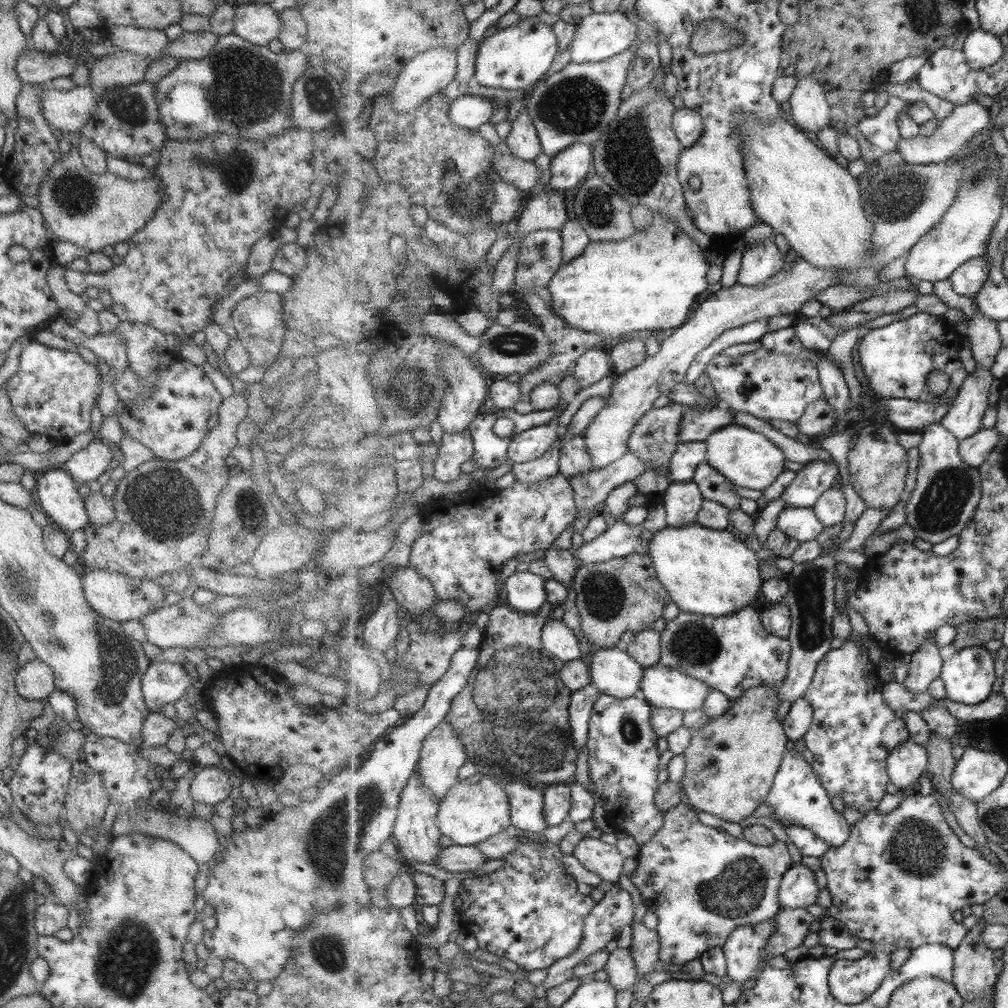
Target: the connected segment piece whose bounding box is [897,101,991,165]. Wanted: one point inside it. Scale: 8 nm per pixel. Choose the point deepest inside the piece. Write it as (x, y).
(966, 121)

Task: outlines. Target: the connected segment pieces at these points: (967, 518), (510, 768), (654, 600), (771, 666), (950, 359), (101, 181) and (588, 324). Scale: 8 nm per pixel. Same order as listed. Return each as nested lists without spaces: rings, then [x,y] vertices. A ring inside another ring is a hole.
[[[935,422],[921,430],[922,442],[920,450],[920,470],[917,487],[907,502],[907,525],[911,526],[917,537],[933,545],[941,543],[952,536],[960,536],[975,516],[979,504],[982,502],[982,475],[977,467],[970,467],[960,454],[959,439],[941,422]]]
[[[499,603],[487,610],[489,615],[489,621],[485,626],[486,638],[481,645],[481,656],[479,662],[472,672],[467,686],[453,698],[453,704],[446,716],[447,721],[455,728],[455,733],[459,735],[459,739],[465,744],[467,755],[469,759],[475,763],[487,764],[499,764],[501,766],[501,774],[507,775],[513,779],[523,779],[526,783],[533,784],[533,786],[541,786],[543,788],[551,786],[553,784],[567,783],[571,784],[575,781],[575,770],[577,770],[577,756],[578,752],[575,750],[575,742],[573,730],[571,730],[570,720],[570,704],[572,701],[572,691],[563,682],[561,671],[562,664],[558,663],[552,652],[546,649],[546,646],[542,641],[542,632],[545,625],[549,624],[552,620],[552,616],[549,610],[540,611],[537,613],[525,613],[522,611],[516,611],[507,604]]]
[[[633,553],[627,557],[607,562],[581,565],[575,575],[572,590],[576,593],[576,607],[581,617],[581,628],[592,645],[597,647],[617,647],[619,640],[627,632],[640,633],[651,629],[653,622],[663,618],[664,611],[674,601],[666,586],[659,580],[655,571],[654,558],[648,553]]]
[[[745,608],[739,613],[713,617],[696,613],[682,612],[682,614],[665,624],[661,632],[661,660],[659,664],[683,671],[697,680],[706,682],[711,689],[717,689],[726,694],[732,702],[739,701],[739,697],[761,685],[770,687],[783,686],[790,672],[790,660],[793,644],[788,637],[771,634],[761,621],[761,612],[756,608]]]
[[[919,311],[907,319],[871,329],[858,342],[860,364],[869,381],[869,388],[876,396],[885,399],[909,399],[921,402],[949,402],[963,388],[968,374],[961,362],[961,348],[966,343],[967,335],[957,332],[951,322],[943,320],[934,314]],[[945,371],[951,377],[951,386],[945,396],[933,396],[929,392],[930,372]]]
[[[75,147],[55,161],[49,173],[43,176],[37,190],[37,200],[45,224],[55,234],[55,240],[100,251],[103,246],[128,242],[159,206],[159,183],[153,173],[147,179],[130,181],[119,178],[107,170],[103,174],[91,174],[79,157]]]
[[[654,214],[653,224],[649,228],[636,230],[635,234],[629,238],[621,241],[591,241],[582,255],[579,255],[573,261],[563,264],[562,268],[549,283],[549,286],[547,286],[547,289],[553,294],[553,310],[555,310],[555,314],[563,322],[567,322],[569,326],[573,326],[573,328],[587,330],[587,332],[599,332],[599,334],[603,334],[605,338],[609,339],[623,338],[623,336],[639,332],[639,330],[661,330],[671,333],[671,328],[681,328],[681,325],[685,325],[689,321],[689,316],[692,316],[691,306],[695,306],[699,294],[703,294],[709,288],[709,284],[707,284],[707,272],[709,272],[710,264],[707,262],[707,255],[708,249],[699,246],[699,242],[695,242],[695,238],[691,238],[691,234],[685,234],[673,220],[663,218],[663,214]]]

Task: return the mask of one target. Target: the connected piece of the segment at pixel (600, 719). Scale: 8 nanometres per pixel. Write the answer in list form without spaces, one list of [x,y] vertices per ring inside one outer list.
[[[602,694],[595,702],[590,720],[588,740],[589,778],[593,795],[598,797],[607,812],[607,820],[614,832],[626,832],[639,846],[651,841],[663,829],[666,814],[659,810],[655,795],[659,792],[659,734],[652,726],[654,706],[642,695],[615,698]]]

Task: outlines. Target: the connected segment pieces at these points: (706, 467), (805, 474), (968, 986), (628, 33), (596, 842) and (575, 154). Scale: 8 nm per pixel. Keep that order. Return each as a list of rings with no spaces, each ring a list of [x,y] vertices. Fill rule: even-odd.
[[[707,462],[696,471],[694,482],[700,487],[704,499],[713,500],[732,510],[739,510],[741,498],[733,492],[733,484]]]
[[[814,461],[798,472],[798,478],[780,497],[787,507],[811,508],[825,492],[832,490],[839,479],[835,462]]]
[[[981,918],[967,933],[965,941],[961,946],[954,950],[954,979],[952,984],[958,989],[958,992],[964,996],[967,1003],[974,1002],[975,998],[985,998],[993,995],[998,982],[999,969],[995,970],[995,954],[993,949],[987,947],[983,936],[983,929],[987,929],[988,923]]]
[[[621,12],[591,13],[578,24],[575,39],[570,45],[571,62],[584,64],[610,60],[612,57],[622,54],[625,50],[629,50],[637,42],[637,34],[639,34],[637,26]]]
[[[582,838],[576,845],[573,855],[585,869],[596,873],[602,881],[616,883],[623,874],[623,854],[617,850],[616,845],[607,844],[598,838]]]
[[[575,143],[552,157],[549,169],[551,178],[546,188],[563,194],[573,194],[589,176],[591,168],[593,148],[587,143]]]

